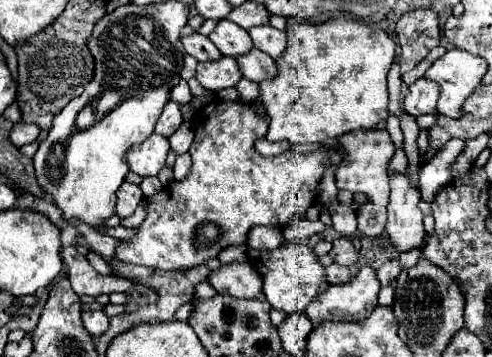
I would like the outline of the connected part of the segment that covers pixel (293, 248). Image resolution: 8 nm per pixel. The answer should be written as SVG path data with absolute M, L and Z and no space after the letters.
M287 242L275 250L255 250L253 248L251 252L249 248L247 254L249 254L249 262L263 278L263 294L267 302L275 310L281 310L285 314L305 312L305 306L317 300L317 296L331 286L325 276L325 268L319 264L319 256L313 252L311 246Z

